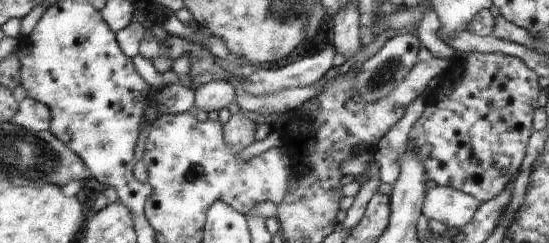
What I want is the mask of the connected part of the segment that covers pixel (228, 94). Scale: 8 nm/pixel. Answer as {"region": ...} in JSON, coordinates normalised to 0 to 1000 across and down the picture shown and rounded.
{"region":[[[415,329],[383,337],[355,374],[353,453],[372,461],[401,457],[428,407],[428,366]]]}

